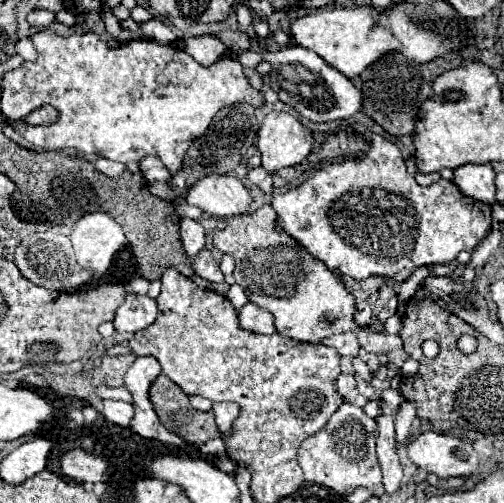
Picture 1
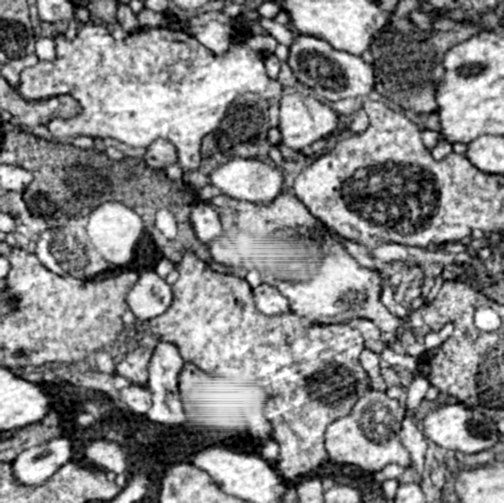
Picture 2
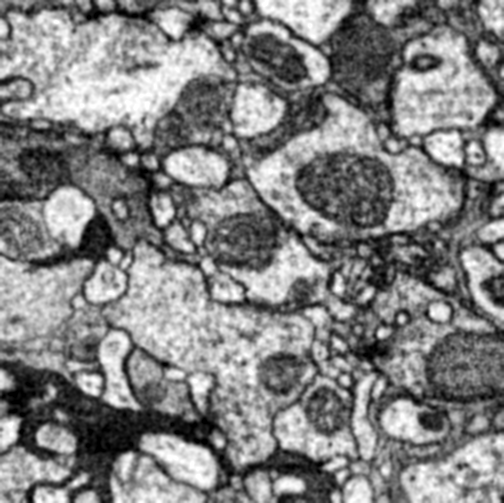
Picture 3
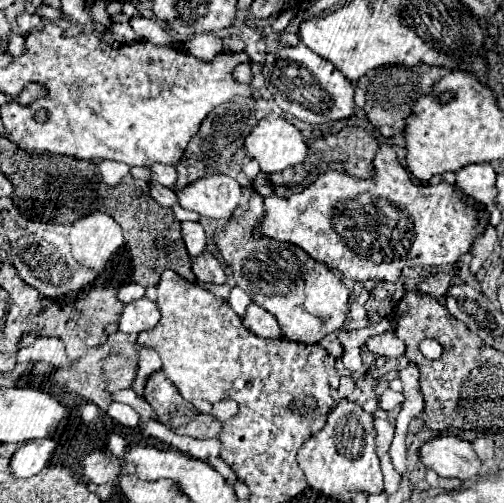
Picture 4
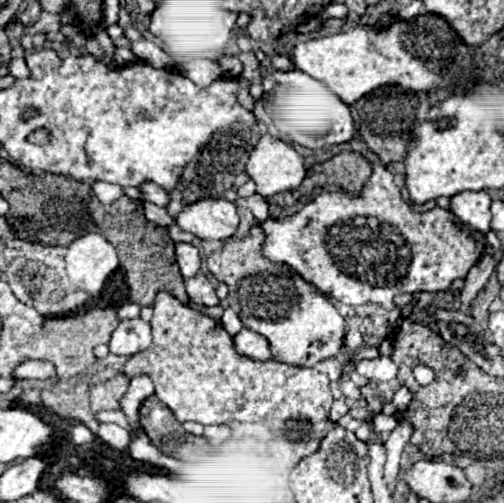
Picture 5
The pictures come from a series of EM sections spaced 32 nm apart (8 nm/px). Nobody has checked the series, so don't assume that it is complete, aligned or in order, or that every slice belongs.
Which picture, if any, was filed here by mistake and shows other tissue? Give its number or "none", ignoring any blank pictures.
none

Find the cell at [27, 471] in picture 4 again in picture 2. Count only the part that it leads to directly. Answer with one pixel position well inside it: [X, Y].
[34, 466]

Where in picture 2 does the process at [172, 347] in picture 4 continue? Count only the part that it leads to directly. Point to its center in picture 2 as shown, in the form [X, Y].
[311, 374]

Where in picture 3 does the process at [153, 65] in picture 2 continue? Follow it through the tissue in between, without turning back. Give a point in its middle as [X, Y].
[116, 70]

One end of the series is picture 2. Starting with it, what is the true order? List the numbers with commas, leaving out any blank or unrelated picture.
2, 3, 1, 5, 4

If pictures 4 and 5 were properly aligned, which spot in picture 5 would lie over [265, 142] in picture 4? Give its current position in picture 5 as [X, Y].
[261, 166]

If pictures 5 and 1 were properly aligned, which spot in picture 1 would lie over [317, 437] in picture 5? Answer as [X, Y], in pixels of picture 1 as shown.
[325, 412]

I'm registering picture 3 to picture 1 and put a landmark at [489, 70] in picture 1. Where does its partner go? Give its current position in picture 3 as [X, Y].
[458, 38]

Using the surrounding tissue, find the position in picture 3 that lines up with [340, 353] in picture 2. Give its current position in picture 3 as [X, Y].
[291, 341]

